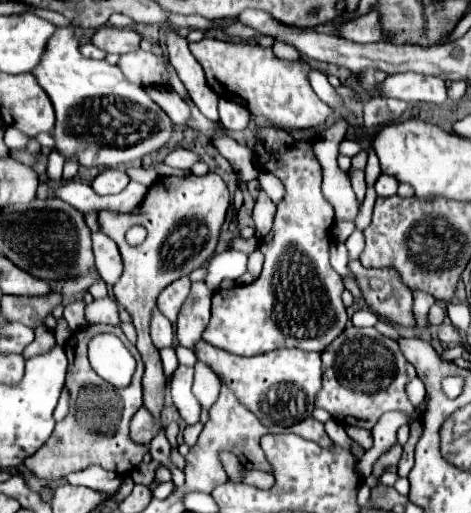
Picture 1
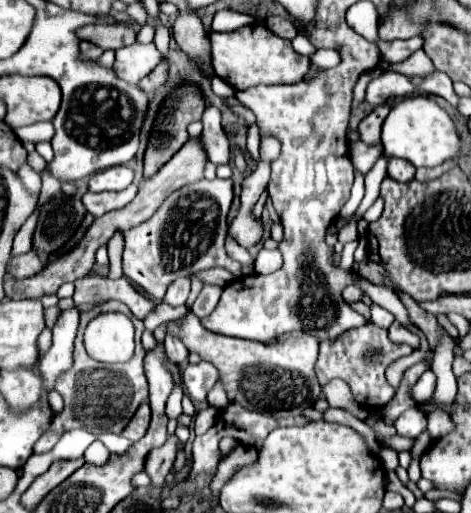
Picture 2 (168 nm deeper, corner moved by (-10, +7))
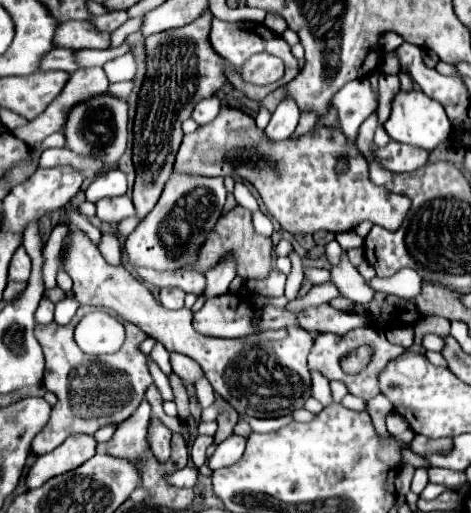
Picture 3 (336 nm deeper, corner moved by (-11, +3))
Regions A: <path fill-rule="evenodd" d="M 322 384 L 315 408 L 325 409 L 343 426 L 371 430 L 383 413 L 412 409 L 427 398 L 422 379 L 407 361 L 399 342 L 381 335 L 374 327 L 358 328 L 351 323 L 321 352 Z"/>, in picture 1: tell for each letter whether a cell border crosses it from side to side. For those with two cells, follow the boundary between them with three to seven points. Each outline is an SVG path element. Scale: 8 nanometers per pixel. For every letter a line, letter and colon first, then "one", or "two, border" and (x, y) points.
A: two, border (416, 377), (412, 378), (404, 388), (408, 400), (413, 405)

